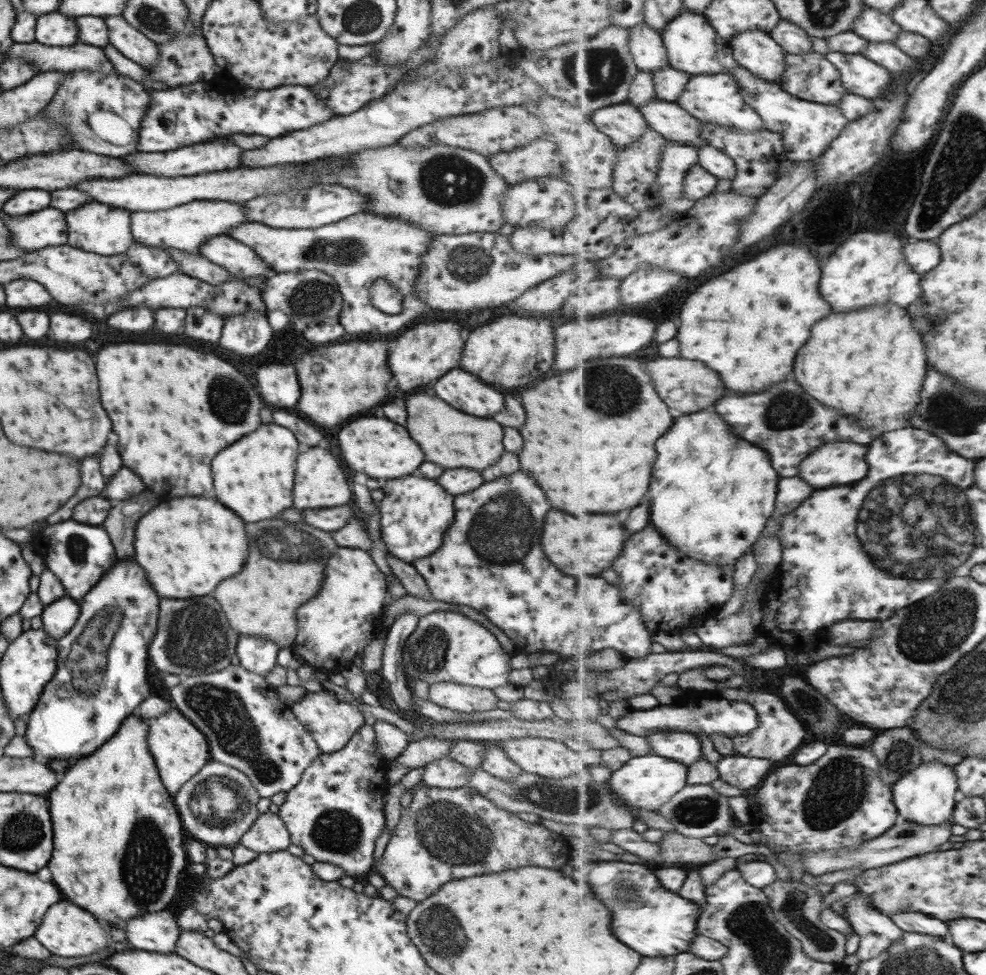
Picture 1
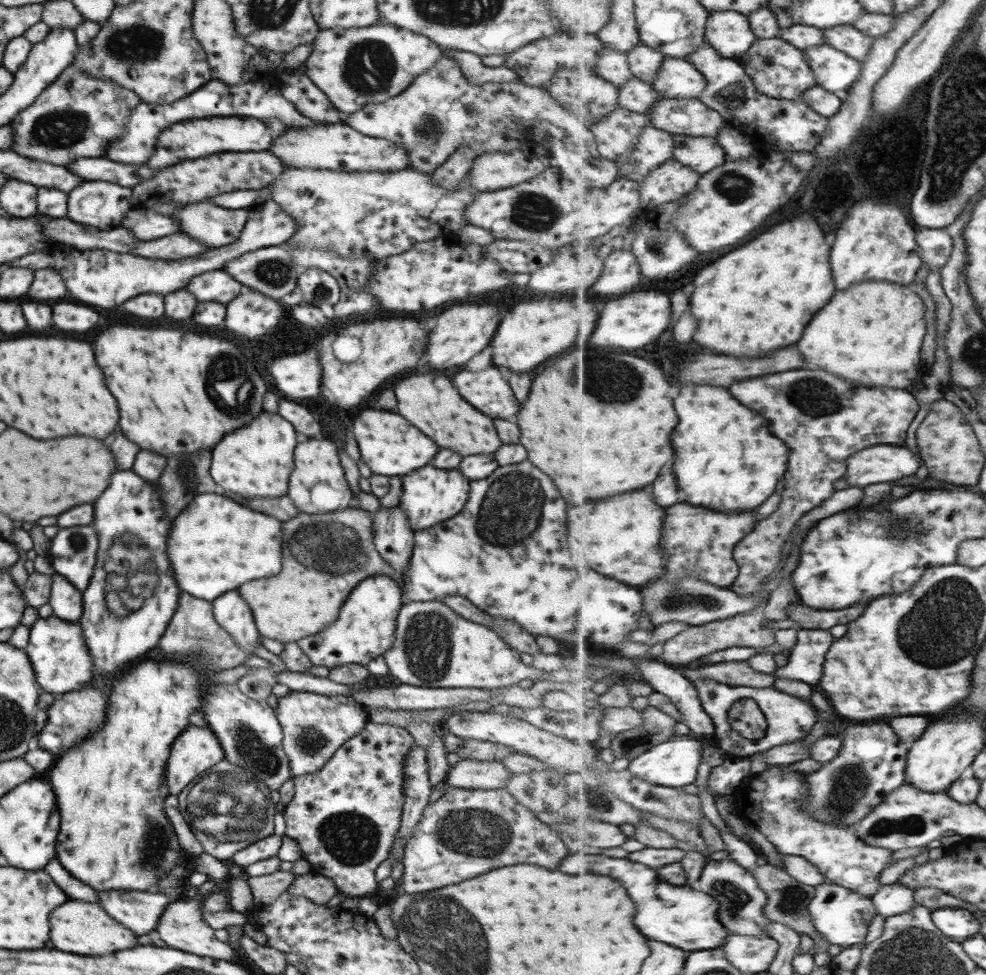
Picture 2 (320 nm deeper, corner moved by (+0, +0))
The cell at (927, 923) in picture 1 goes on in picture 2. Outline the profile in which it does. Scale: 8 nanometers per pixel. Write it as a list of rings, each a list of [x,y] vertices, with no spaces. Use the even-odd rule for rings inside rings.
[[[897,882],[881,887],[872,899],[879,915],[887,918],[909,911],[917,904],[913,898],[913,891],[907,885]]]

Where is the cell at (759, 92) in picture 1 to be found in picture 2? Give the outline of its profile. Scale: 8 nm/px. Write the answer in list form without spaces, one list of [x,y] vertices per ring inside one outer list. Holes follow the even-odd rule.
[[[708,42],[701,46],[699,52],[687,58],[701,72],[704,73],[708,80],[708,88],[705,94],[700,98],[709,108],[720,112],[729,126],[734,127],[741,133],[757,132],[759,128],[767,128],[771,132],[771,138],[777,140],[777,148],[773,148],[773,144],[769,144],[769,148],[765,148],[765,144],[761,150],[768,151],[807,151],[811,152],[817,148],[817,144],[821,142],[827,124],[830,118],[821,116],[821,113],[813,109],[803,100],[787,100],[777,99],[776,97],[766,96],[757,89],[752,76],[744,69],[744,66],[733,62],[732,59],[727,60],[719,56],[716,48]]]

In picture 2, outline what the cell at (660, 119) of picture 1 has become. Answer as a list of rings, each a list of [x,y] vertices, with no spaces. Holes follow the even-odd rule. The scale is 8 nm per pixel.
[[[633,77],[624,85],[623,88],[620,88],[619,106],[633,112],[649,116],[650,110],[657,104],[657,101],[662,99],[651,83],[640,78]]]

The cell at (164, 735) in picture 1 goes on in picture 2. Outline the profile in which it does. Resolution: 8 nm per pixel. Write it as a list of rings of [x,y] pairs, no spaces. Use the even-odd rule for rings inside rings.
[[[189,726],[171,744],[165,766],[165,788],[177,795],[195,776],[224,759],[219,741],[208,727]]]

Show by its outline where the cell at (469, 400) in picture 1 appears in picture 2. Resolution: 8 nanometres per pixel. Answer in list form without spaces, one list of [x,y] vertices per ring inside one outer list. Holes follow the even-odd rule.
[[[485,368],[485,370],[475,370],[475,372],[463,370],[463,372],[455,374],[455,378],[451,382],[459,390],[459,396],[463,400],[467,400],[473,408],[487,414],[489,418],[509,418],[519,408],[517,400],[513,398],[513,392],[509,390],[507,382],[503,380],[503,376],[501,376],[501,372],[497,368]]]

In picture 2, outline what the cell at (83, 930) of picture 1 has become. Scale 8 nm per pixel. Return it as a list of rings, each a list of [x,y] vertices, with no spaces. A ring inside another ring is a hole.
[[[67,900],[57,906],[49,916],[49,940],[53,942],[55,950],[79,954],[79,956],[101,956],[109,952],[117,952],[121,948],[137,946],[137,938],[121,924],[113,922],[97,904],[87,904],[79,900]]]

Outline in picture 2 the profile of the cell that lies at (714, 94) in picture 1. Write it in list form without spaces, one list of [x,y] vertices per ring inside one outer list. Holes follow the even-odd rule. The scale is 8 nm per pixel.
[[[667,57],[652,86],[662,99],[700,99],[708,80],[691,61]]]

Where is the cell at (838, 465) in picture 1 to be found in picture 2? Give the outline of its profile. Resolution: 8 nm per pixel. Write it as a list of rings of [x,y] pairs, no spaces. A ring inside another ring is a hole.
[[[873,446],[849,458],[849,484],[869,486],[879,482],[895,482],[913,476],[921,468],[921,458],[905,446]]]

